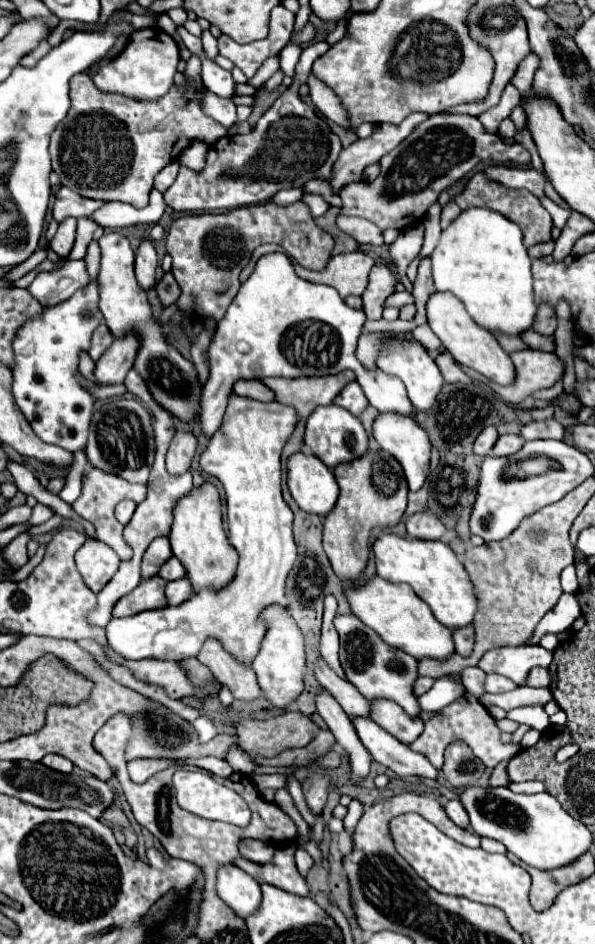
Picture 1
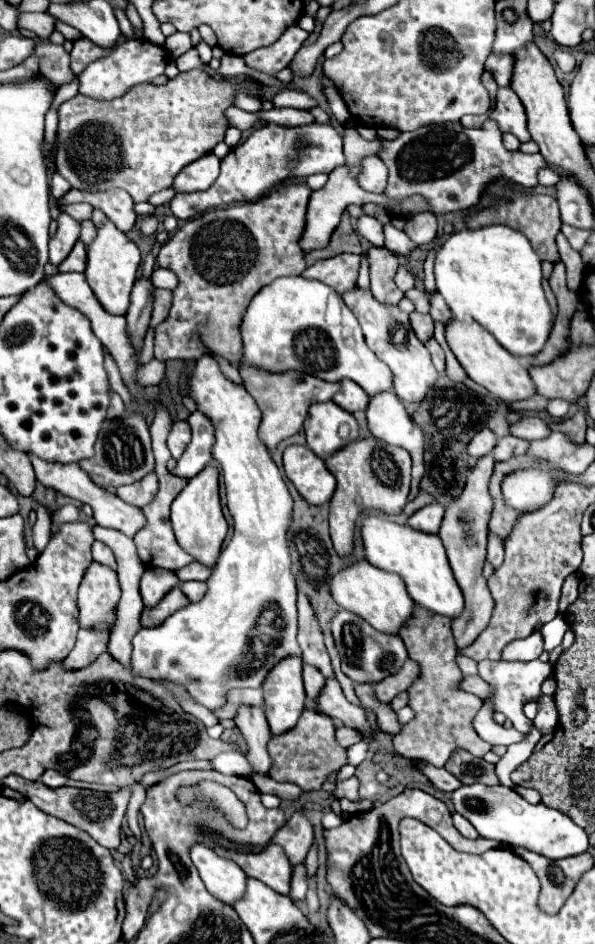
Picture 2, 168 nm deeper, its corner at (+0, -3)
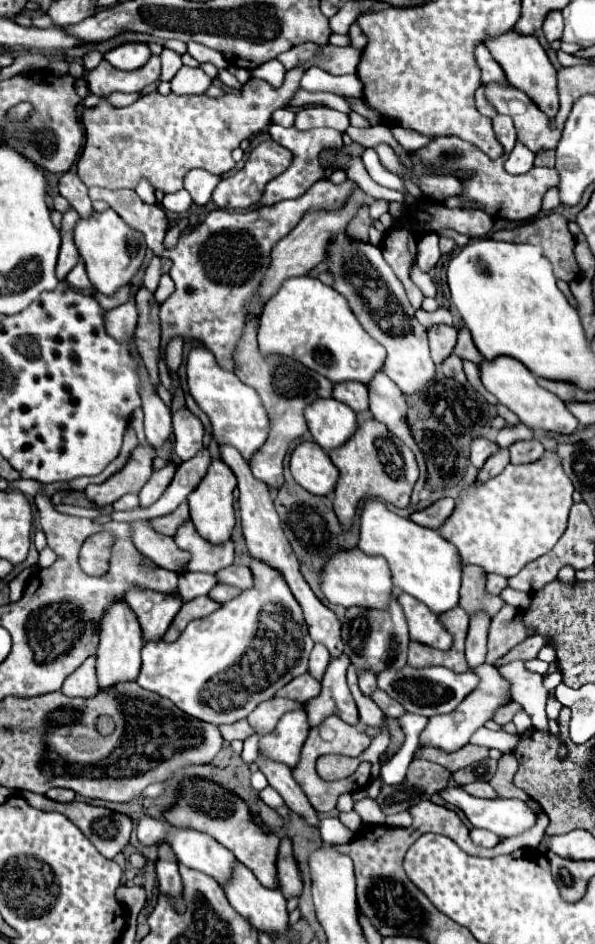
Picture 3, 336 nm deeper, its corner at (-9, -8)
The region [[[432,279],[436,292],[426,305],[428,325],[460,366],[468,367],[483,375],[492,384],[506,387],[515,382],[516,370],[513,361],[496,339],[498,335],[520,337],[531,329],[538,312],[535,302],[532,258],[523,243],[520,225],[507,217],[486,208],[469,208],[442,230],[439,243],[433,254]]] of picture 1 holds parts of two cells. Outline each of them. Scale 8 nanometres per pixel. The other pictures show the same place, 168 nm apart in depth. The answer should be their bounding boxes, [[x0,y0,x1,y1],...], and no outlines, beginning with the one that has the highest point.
[[432,208,538,337],[426,292,516,387]]

